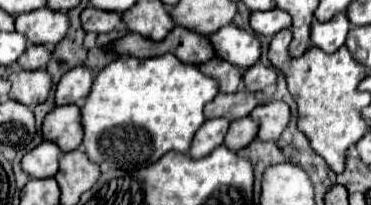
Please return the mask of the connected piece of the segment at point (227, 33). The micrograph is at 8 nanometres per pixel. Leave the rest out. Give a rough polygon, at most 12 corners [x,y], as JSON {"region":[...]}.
{"region":[[234,23],[210,35],[214,53],[248,69],[260,43]]}

